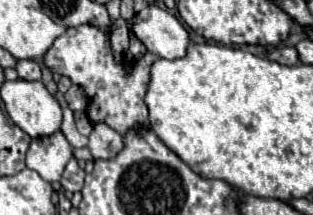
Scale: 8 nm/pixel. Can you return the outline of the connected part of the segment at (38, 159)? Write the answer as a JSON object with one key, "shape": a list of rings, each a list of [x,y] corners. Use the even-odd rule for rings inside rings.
{"shape":[[[58,130],[52,136],[34,138],[26,154],[26,166],[38,172],[46,182],[62,178],[62,172],[72,158],[72,146]]]}

